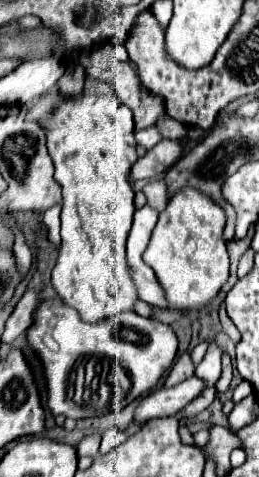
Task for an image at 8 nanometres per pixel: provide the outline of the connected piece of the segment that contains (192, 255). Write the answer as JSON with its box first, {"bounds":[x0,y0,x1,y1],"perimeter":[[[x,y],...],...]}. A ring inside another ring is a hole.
{"bounds":[144,187,230,309],"perimeter":[[[184,187],[170,197],[152,231],[150,243],[144,251],[144,261],[154,269],[172,309],[200,309],[210,303],[226,283],[230,261],[226,253],[224,227],[224,209],[202,191]]]}

